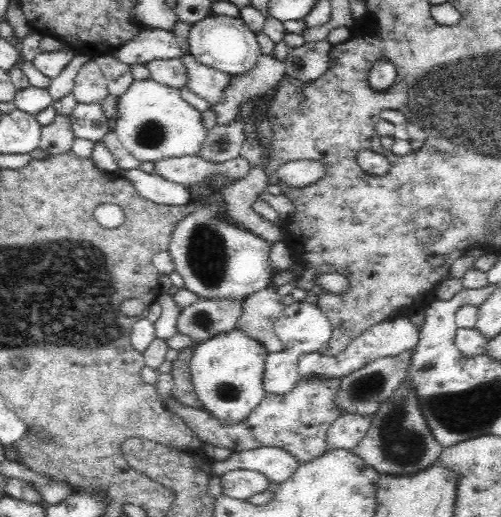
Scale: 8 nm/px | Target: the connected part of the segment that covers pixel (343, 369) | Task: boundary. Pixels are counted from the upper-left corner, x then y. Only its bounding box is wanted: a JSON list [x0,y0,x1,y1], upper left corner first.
[298,317,419,379]

